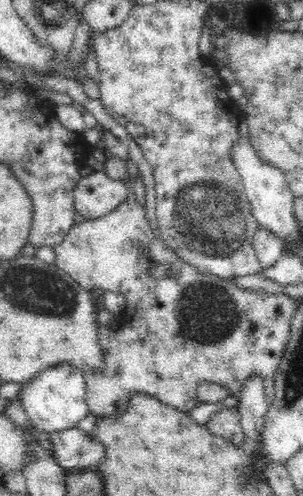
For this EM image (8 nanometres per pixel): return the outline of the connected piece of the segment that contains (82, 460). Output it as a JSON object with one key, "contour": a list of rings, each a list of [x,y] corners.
{"contour":[[[78,428],[49,434],[53,459],[67,470],[96,470],[107,458],[107,449],[94,437]]]}

